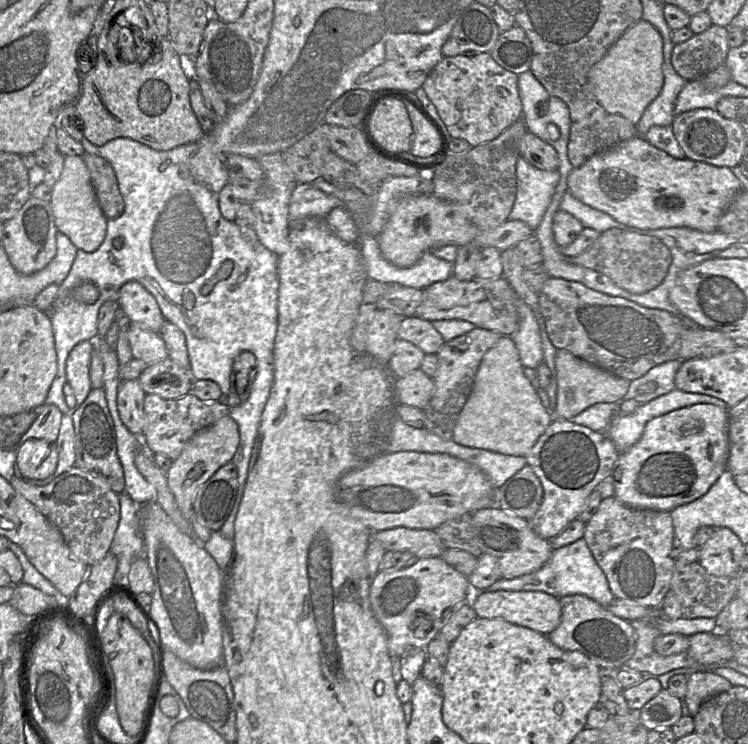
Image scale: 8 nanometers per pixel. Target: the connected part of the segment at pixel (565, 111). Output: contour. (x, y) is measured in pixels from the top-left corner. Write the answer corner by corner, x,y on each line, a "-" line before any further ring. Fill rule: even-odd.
531,70
525,71
518,75
518,90
522,102
522,118
527,126
527,130
538,136
543,141
549,143
558,154
558,171
560,174
560,179
551,201
562,200
563,196
568,191
568,176
574,169
568,158
568,142
571,129
569,108
563,100
551,95
534,76
-
549,123
556,124
560,129
560,136
557,140
552,140
547,134
547,125

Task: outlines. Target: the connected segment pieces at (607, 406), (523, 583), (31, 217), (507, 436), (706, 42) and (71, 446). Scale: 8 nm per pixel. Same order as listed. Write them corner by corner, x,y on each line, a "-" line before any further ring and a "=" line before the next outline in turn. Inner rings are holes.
675,388
667,394
659,396
647,403
640,404
631,414
623,414
618,411
619,403
596,403
571,420
576,424
587,426
593,431
605,432
621,454
627,451
641,438
647,423
653,418
664,415
673,410
700,403
714,404
729,410
727,404
719,398
702,393
685,392
=
584,538
553,550
550,559
540,569
513,579
501,577
485,589
485,591
498,590
542,591
558,598
581,594
595,600
603,607
608,607
615,599
605,573
593,557
=
32,196
19,211
4,222
1,244
14,269
24,275
33,274
43,269
56,254
56,233
54,216
50,201
44,201
=
502,336
481,361
452,440
466,447
525,456
554,419
553,413
543,406
538,391
525,376
514,341
509,336
=
712,24
704,32
674,45
671,61
675,71
692,81
725,64
729,50
727,34
727,27
=
63,414
59,435
55,444
58,451
58,462
53,474
44,480
34,480
24,477
20,473
15,460
14,476
30,483
33,486
42,487
48,485
62,473
75,466
75,432
71,414

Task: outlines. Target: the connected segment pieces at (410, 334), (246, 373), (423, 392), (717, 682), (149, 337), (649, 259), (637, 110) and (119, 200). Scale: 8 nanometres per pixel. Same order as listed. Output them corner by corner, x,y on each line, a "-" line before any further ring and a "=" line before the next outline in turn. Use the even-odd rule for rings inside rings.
416,316
401,319
398,339
411,342
425,354
437,354
445,343
430,321
=
250,351
241,352
233,362
230,375
230,391
227,396
224,396
228,406
239,406
248,399
256,374
255,355
=
417,369
398,380
394,387
394,399
398,404
424,409
434,393
434,381
423,371
=
711,671
694,672
688,676
685,696
689,715
694,717
702,703
710,697
728,691
732,684
=
128,322
128,341
134,359
142,360
146,365
162,361
168,357
167,349
160,334
=
621,228
601,232
591,247
576,257
569,258
577,265
604,274
617,286
633,294
642,294
659,286
672,263
669,248
659,238
=
640,19
629,27
612,44
604,57
588,72
591,93
600,105
611,114
618,114
637,124
647,106
659,95
663,84
663,39
659,31
648,21
=
85,152
80,156
87,166
99,206
108,219
124,212
124,200
111,164
104,158

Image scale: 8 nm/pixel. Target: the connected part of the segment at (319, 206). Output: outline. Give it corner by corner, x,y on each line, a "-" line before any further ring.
312,183
296,184
290,197
290,227
306,218
326,218
337,207
345,207
343,201
324,193

